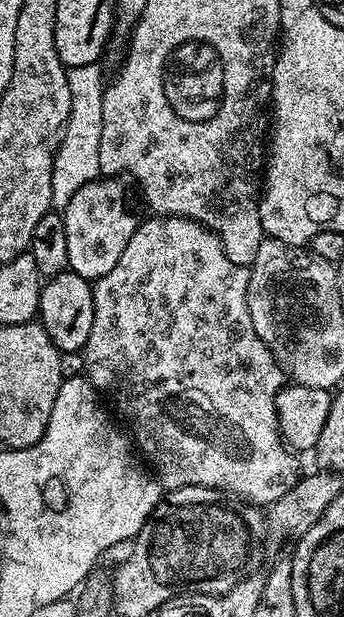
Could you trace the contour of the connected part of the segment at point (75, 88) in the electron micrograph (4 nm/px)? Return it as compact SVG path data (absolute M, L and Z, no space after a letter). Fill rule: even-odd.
M99 65L74 66L68 70L68 83L70 84L70 116L68 124L64 127L64 135L60 138L60 146L54 156L54 168L50 176L50 192L52 205L63 208L86 184L101 177L98 164L98 148L102 144L102 100L104 99L104 79Z

